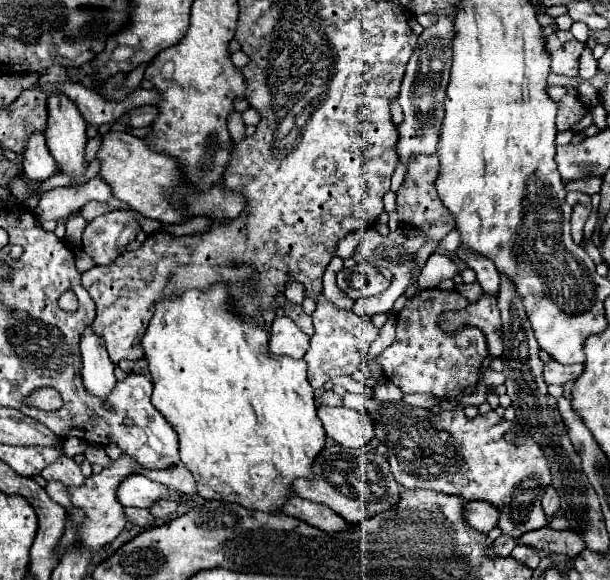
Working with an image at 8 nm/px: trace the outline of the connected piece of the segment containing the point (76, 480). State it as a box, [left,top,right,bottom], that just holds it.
[44,452,86,488]

